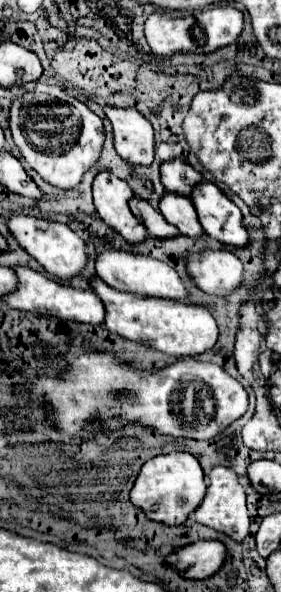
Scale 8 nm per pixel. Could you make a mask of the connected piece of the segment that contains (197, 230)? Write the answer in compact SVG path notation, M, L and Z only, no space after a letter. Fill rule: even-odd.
M166 193L160 201L160 213L168 223L172 223L182 235L192 239L202 239L204 229L196 217L196 209L188 197L172 197L172 193Z

